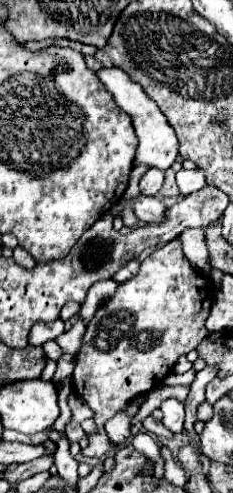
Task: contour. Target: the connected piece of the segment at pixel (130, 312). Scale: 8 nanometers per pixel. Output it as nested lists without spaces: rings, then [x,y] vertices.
[[[173,239],[167,245],[155,249],[147,259],[143,259],[139,273],[133,279],[117,285],[115,295],[95,311],[83,335],[81,349],[77,351],[73,371],[75,389],[95,411],[95,423],[99,427],[99,433],[89,435],[89,445],[81,451],[85,457],[105,457],[107,453],[113,453],[115,447],[109,443],[103,429],[105,421],[111,419],[117,411],[121,411],[131,399],[141,397],[143,393],[159,385],[171,373],[177,359],[195,349],[201,343],[201,339],[205,339],[205,319],[211,311],[213,297],[215,291],[211,287],[211,281],[191,267],[191,263],[185,259],[181,251],[181,241]]]

